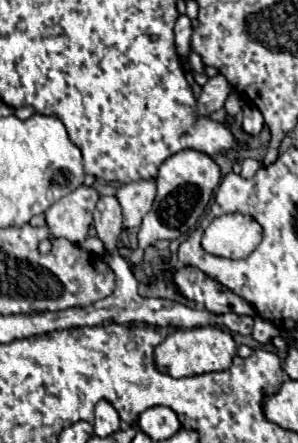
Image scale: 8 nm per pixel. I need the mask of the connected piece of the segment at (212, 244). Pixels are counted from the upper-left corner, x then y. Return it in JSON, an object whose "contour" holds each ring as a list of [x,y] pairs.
{"contour":[[[230,213],[216,217],[202,235],[204,251],[220,257],[248,257],[262,239],[262,227],[250,215]]]}

